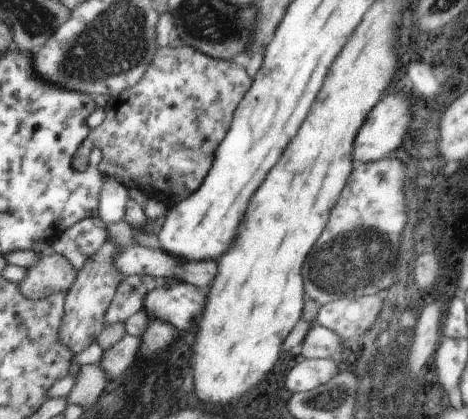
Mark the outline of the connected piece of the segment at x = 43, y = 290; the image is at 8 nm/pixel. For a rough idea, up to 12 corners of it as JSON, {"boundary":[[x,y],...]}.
{"boundary":[[47,249],[19,285],[45,301],[75,287],[81,271]]}

